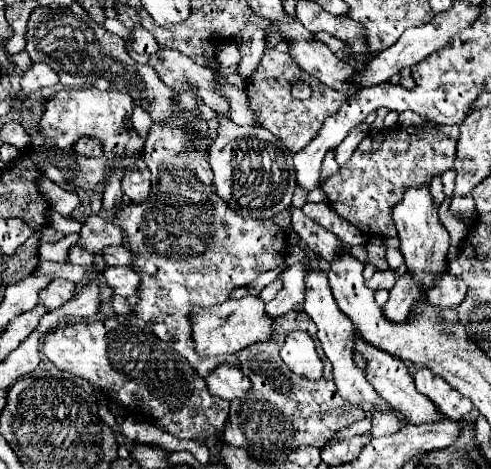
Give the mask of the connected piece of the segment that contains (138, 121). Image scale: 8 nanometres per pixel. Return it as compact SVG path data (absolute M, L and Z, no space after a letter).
M135 103L135 111L133 111L133 129L139 133L139 135L147 135L149 133L149 127L151 127L151 115L149 111L145 111L141 107L141 103Z

